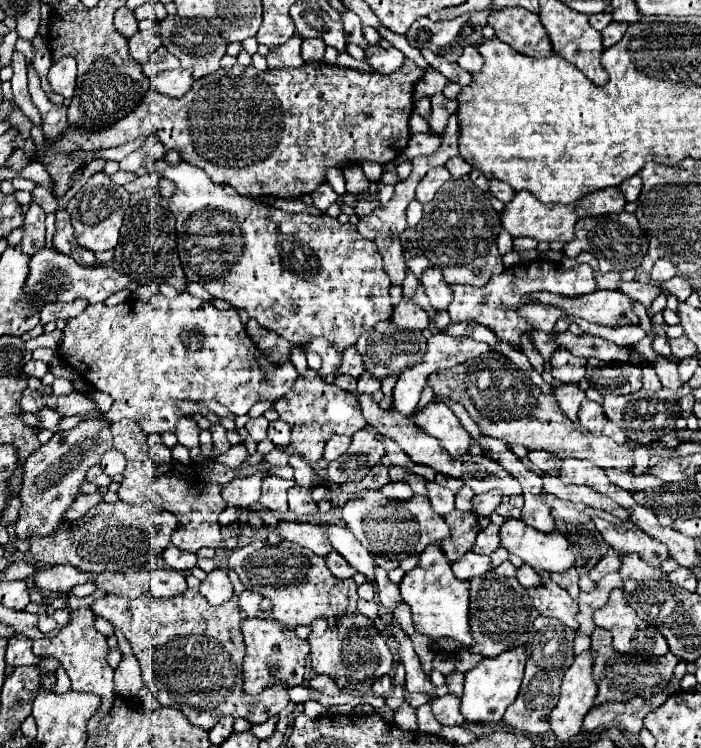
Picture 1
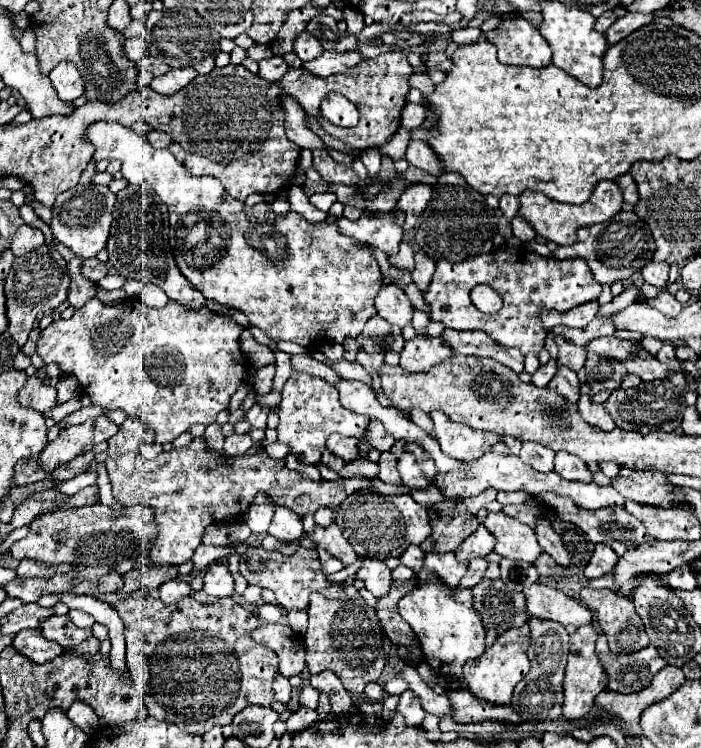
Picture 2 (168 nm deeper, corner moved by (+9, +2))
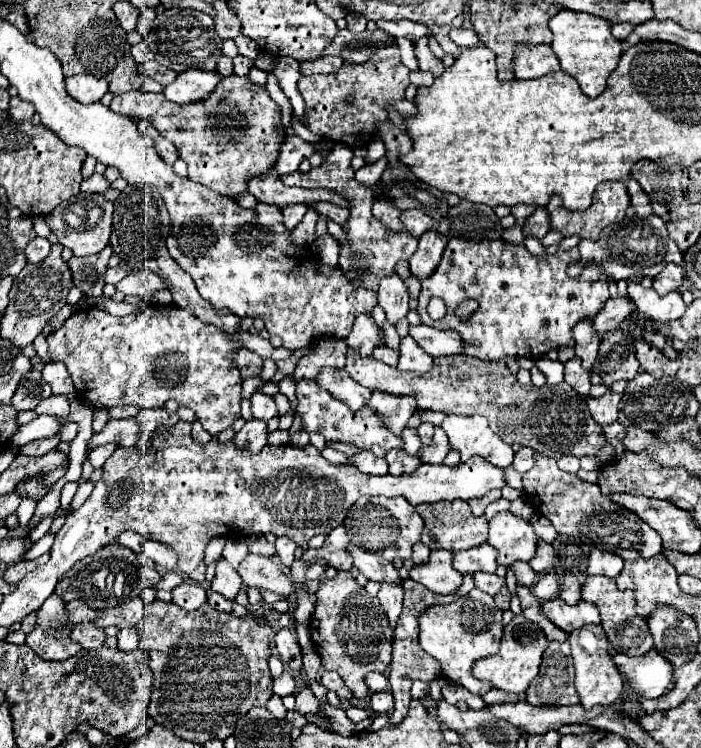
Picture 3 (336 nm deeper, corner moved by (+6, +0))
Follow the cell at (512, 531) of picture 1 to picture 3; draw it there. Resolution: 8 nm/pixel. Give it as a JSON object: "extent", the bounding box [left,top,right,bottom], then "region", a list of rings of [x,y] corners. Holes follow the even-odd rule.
{"extent":[488,513,538,567],"region":[[[496,513],[488,521],[488,543],[498,551],[498,563],[510,567],[514,561],[530,561],[538,537],[528,521],[512,513]]]}

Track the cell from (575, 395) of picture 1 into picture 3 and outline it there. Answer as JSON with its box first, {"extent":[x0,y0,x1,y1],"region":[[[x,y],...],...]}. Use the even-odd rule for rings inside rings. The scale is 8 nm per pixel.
{"extent":[564,357,590,395],"region":[[[572,357],[570,361],[566,361],[566,373],[564,373],[564,381],[574,389],[578,391],[580,395],[588,395],[588,389],[590,389],[590,371],[584,371],[580,367],[580,359],[578,357]]]}

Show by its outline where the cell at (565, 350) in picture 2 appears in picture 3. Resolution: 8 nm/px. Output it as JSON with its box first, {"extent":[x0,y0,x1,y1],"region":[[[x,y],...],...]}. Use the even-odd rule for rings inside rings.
{"extent":[574,319,600,369],"region":[[[590,319],[586,321],[578,321],[574,331],[574,351],[576,355],[582,359],[582,367],[584,369],[592,369],[594,361],[596,361],[596,355],[598,355],[598,345],[600,345],[600,335],[590,327]]]}

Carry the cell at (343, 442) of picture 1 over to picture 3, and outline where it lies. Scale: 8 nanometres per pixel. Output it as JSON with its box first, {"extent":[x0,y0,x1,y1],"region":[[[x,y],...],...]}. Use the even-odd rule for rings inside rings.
{"extent":[348,449,388,475],"region":[[[360,449],[358,453],[354,453],[352,457],[348,457],[348,463],[358,467],[362,473],[372,473],[372,475],[384,475],[388,473],[388,463],[386,459],[376,457],[372,451],[368,449]]]}

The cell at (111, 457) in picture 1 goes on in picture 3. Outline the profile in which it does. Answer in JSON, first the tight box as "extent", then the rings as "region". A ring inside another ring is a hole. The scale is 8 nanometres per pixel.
{"extent":[88,445,116,467],"region":[[[102,445],[102,447],[98,447],[98,449],[92,449],[92,451],[88,453],[88,459],[90,459],[92,467],[102,467],[104,461],[114,453],[114,449],[116,449],[116,445]]]}

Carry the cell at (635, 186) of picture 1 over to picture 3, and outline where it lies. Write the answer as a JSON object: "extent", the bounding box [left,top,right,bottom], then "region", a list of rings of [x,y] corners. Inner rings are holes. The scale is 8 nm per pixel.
{"extent":[626,179,652,217],"region":[[[628,179],[628,181],[626,181],[626,187],[628,187],[630,199],[632,199],[632,207],[634,207],[636,215],[638,215],[638,217],[650,215],[650,213],[652,213],[650,199],[648,199],[648,195],[642,191],[642,187],[638,185],[638,181],[636,181],[636,179]]]}

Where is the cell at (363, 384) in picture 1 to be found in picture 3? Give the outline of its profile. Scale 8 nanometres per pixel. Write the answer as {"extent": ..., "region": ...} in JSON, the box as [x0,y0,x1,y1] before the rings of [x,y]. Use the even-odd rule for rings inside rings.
{"extent":[372,345,398,365],"region":[[[386,345],[384,347],[376,347],[372,357],[386,363],[386,365],[396,365],[398,363],[398,351],[388,349]]]}

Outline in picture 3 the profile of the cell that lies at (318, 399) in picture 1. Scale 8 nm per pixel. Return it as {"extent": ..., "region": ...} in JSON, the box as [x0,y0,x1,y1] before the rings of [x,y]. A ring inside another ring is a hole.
{"extent":[296,379,402,451],"region":[[[300,379],[296,383],[296,399],[298,399],[298,403],[296,403],[296,415],[300,417],[300,423],[302,423],[300,431],[318,433],[326,441],[350,443],[350,445],[356,445],[360,449],[370,449],[372,445],[380,445],[384,451],[394,449],[394,447],[402,447],[402,439],[398,439],[392,431],[388,431],[386,427],[382,427],[380,421],[378,421],[378,417],[374,415],[374,411],[368,405],[362,411],[354,413],[344,403],[338,403],[314,379]]]}

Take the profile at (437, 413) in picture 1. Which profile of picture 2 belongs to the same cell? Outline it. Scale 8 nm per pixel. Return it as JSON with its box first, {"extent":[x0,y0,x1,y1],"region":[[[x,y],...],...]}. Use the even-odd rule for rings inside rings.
{"extent":[431,411,501,461],"region":[[[431,411],[437,441],[445,455],[455,457],[459,461],[473,461],[479,459],[483,453],[487,453],[495,443],[501,441],[499,435],[489,431],[471,429],[469,425],[451,421],[449,415],[443,411]]]}

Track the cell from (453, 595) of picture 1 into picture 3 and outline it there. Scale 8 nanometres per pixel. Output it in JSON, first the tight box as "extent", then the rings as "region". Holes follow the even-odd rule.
{"extent":[418,589,502,695],"region":[[[472,589],[450,605],[434,605],[418,615],[420,621],[420,645],[422,649],[440,661],[442,675],[454,683],[460,683],[476,695],[484,695],[490,683],[482,683],[472,675],[472,663],[490,653],[496,653],[502,637],[502,611],[494,605],[494,597]]]}

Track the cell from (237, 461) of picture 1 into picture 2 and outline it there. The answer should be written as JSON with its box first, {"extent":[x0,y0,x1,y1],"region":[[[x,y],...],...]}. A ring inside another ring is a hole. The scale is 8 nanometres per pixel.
{"extent":[225,433,255,455],"region":[[[243,433],[243,435],[227,435],[225,437],[225,453],[227,455],[245,455],[251,447],[255,445],[255,441],[249,437],[249,433]]]}

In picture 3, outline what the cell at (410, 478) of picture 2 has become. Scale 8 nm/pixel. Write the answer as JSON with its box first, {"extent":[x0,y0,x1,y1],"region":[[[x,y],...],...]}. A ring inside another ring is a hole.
{"extent":[402,429,420,459],"region":[[[404,429],[404,433],[402,433],[402,441],[404,441],[404,451],[410,455],[410,457],[416,457],[416,459],[420,459],[420,439],[418,439],[418,435],[416,435],[416,431],[414,429]]]}

